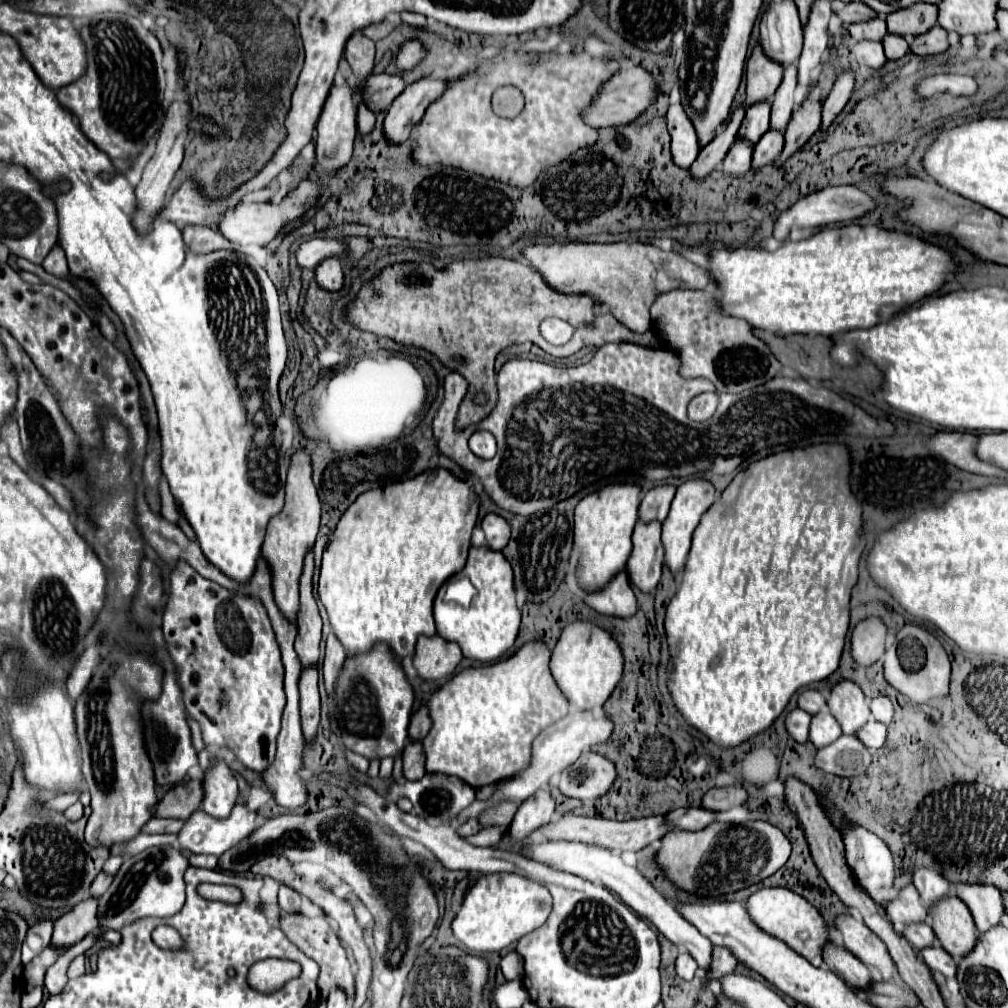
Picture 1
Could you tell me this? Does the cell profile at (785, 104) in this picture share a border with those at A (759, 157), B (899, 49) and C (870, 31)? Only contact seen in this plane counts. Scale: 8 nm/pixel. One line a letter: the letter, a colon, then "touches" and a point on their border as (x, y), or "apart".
A: touches (776, 129)
B: apart
C: apart

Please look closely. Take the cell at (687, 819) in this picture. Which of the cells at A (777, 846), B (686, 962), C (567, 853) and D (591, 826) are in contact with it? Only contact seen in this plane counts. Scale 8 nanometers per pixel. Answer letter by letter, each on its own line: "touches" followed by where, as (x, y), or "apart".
A: touches (695, 830)
B: apart
C: apart
D: touches (666, 822)

